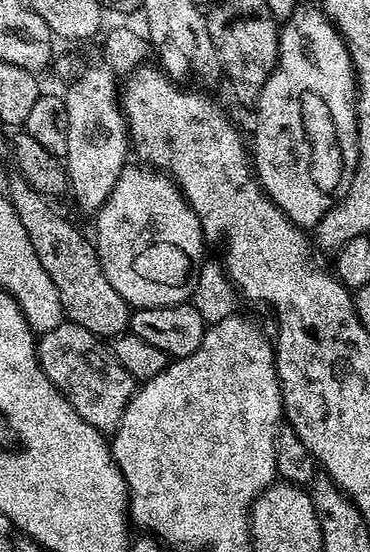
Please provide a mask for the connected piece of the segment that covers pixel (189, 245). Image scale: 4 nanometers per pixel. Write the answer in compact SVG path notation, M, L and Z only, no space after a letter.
M143 164L124 166L121 176L117 176L117 184L113 184L113 192L109 192L109 200L105 200L93 221L93 245L101 260L101 268L109 284L113 284L113 288L117 288L119 295L127 301L128 307L144 310L178 306L190 299L199 279L199 269L205 261L203 226L179 187L166 174Z

